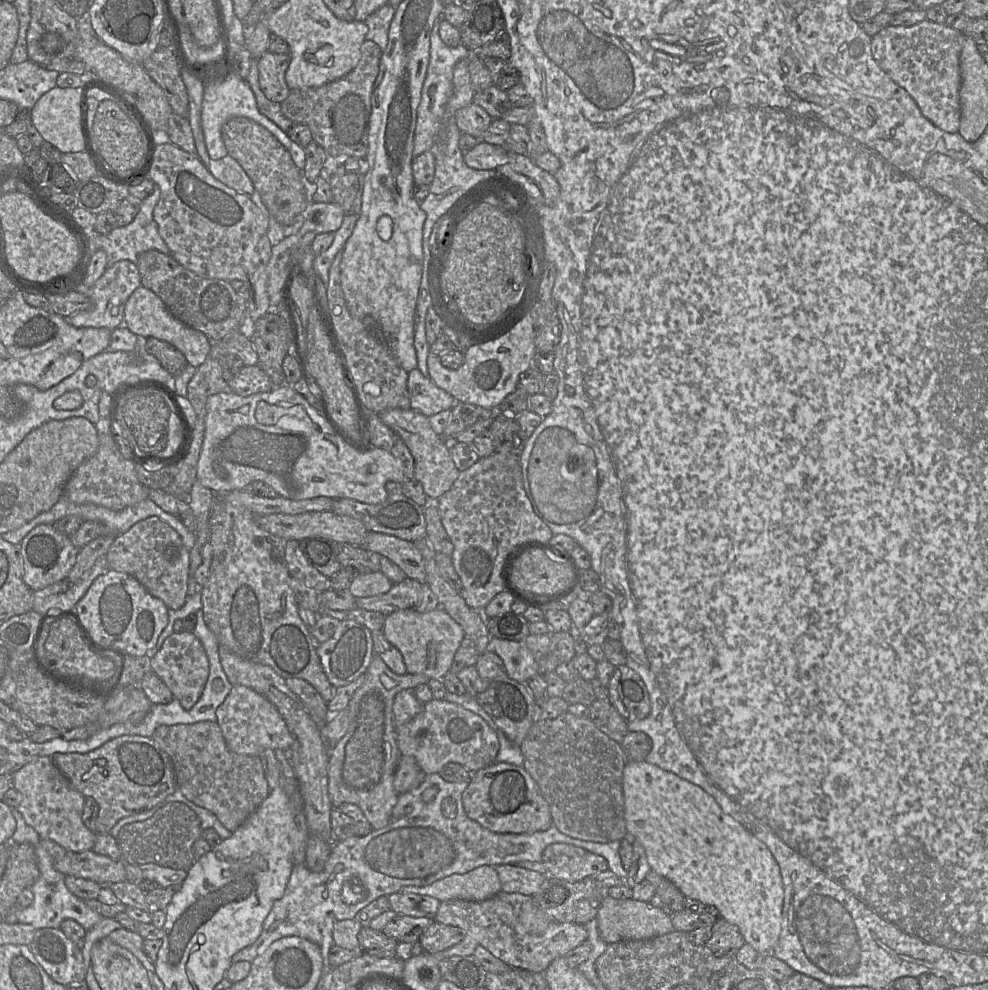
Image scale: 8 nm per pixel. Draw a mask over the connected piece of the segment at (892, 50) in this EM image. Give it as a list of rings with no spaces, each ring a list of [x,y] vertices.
[[[925,19],[912,26],[888,25],[871,38],[873,58],[896,84],[908,92],[922,115],[939,129],[948,133],[957,133],[961,117],[959,88],[961,83],[960,54],[965,40],[963,33],[944,23],[935,23]]]

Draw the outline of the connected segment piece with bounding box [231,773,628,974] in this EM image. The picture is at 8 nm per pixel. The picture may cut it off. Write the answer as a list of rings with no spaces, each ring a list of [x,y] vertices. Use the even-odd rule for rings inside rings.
[[[439,773],[426,774],[419,786],[399,795],[391,813],[391,822],[387,826],[378,830],[372,829],[365,836],[356,835],[333,843],[329,857],[321,872],[313,872],[305,864],[294,865],[283,896],[274,902],[263,922],[261,934],[254,943],[234,954],[231,959],[232,963],[239,961],[251,963],[274,941],[287,936],[297,936],[319,946],[324,974],[332,968],[329,964],[328,954],[333,945],[332,931],[334,924],[340,920],[354,919],[361,909],[376,898],[400,892],[405,886],[426,886],[452,874],[467,873],[483,865],[495,867],[504,864],[515,865],[521,861],[541,862],[544,849],[553,843],[571,844],[603,856],[608,862],[608,869],[621,878],[624,883],[628,876],[628,870],[622,866],[619,854],[620,841],[598,843],[572,838],[562,833],[554,824],[545,831],[534,833],[492,832],[466,815],[462,803],[462,793],[468,785],[469,781],[445,781]],[[432,786],[438,787],[438,793],[433,801],[426,803],[422,799],[422,794]],[[446,798],[453,798],[457,804],[456,816],[452,819],[446,818],[441,811],[442,802]],[[406,806],[412,806],[412,812],[404,815]]]

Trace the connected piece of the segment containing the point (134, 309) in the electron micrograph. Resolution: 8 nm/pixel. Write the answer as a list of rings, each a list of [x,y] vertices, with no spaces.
[[[143,285],[133,291],[125,304],[124,325],[139,338],[153,337],[170,343],[182,352],[189,365],[196,368],[210,356],[211,340],[201,331],[177,319],[161,298]]]

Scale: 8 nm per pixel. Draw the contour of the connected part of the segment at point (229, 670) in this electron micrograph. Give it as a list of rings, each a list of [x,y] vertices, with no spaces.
[[[219,646],[218,652],[222,668],[233,686],[242,685],[261,695],[275,687],[298,701],[296,694],[286,685],[285,679],[271,667],[245,661],[222,646]]]

